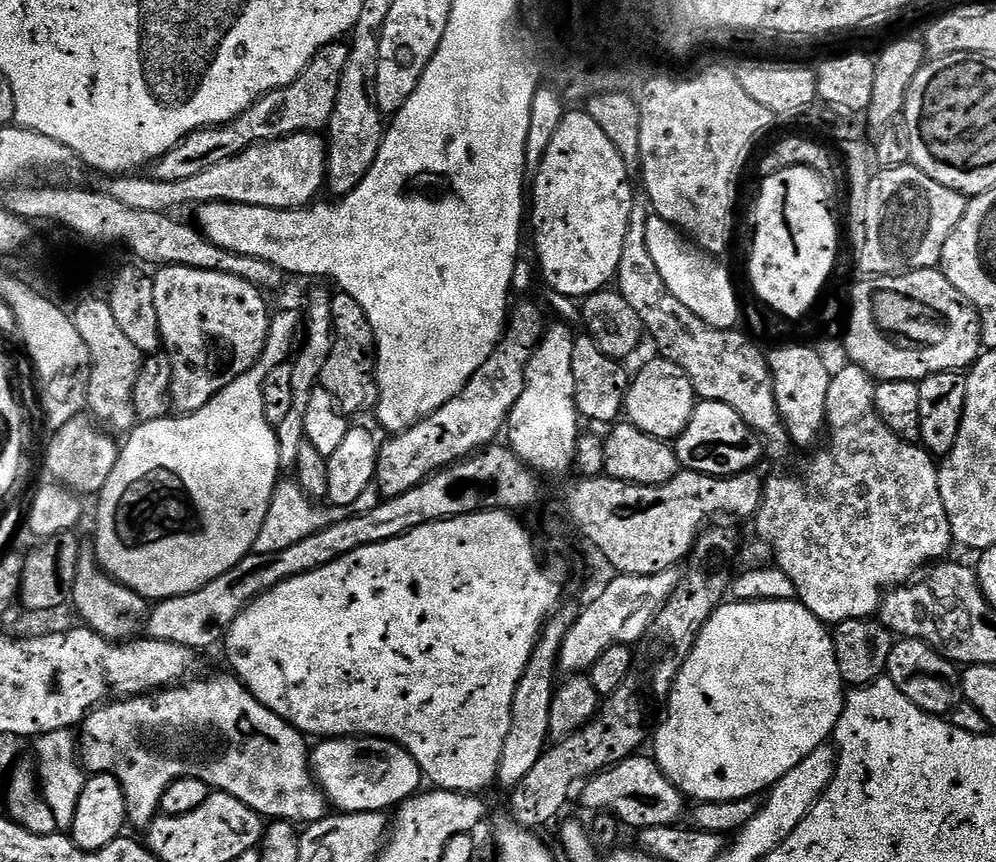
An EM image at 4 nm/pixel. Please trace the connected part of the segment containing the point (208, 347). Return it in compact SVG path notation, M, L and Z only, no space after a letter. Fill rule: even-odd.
M184 265L161 267L152 276L152 281L154 282L154 310L158 314L162 348L168 357L168 365L172 368L172 387L170 389L171 407L180 414L197 412L198 410L202 410L202 406L206 406L206 402L210 402L210 398L217 396L226 386L230 386L230 382L234 382L234 378L246 374L246 370L250 370L258 362L258 358L264 349L264 343L268 340L268 332L272 329L272 316L270 315L270 311L268 312L267 302L264 301L264 297L266 297L265 293L259 287L240 277L236 277L234 274L216 272L213 269L191 268Z

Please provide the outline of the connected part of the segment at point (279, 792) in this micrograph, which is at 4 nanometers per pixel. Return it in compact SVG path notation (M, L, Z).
M227 675L208 676L205 680L192 678L179 686L162 688L142 696L116 698L111 702L105 702L93 708L85 718L78 732L78 751L83 767L92 774L112 776L124 787L124 797L126 798L126 806L128 807L127 823L131 827L133 824L134 827L141 828L141 830L151 828L153 820L156 819L160 812L160 803L166 794L166 790L175 780L181 780L182 778L198 778L202 782L206 782L209 789L230 794L234 798L238 798L238 802L250 806L250 810L257 812L261 818L271 818L276 822L291 822L296 826L307 826L309 824L316 824L319 820L323 820L325 816L329 815L330 805L312 774L310 748L309 745L304 745L306 743L305 737L298 729L286 723L278 714L274 714L266 706L262 706L262 702L258 702L258 698L254 698L254 694L250 694L248 689L236 679L235 675Z

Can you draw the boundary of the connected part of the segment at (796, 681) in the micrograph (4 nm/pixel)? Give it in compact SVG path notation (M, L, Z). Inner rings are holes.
M799 600L725 602L696 637L696 645L668 696L666 715L655 729L650 748L662 774L689 801L756 798L790 774L802 758L829 743L844 709L845 695L832 632Z

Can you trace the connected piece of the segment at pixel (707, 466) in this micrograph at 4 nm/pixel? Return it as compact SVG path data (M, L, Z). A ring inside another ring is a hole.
M700 400L692 411L690 422L681 436L674 441L676 458L685 472L697 472L703 476L738 476L755 469L762 456L762 441L748 424L722 402Z

